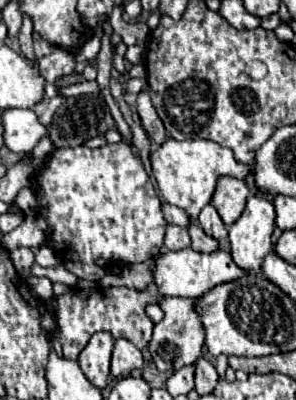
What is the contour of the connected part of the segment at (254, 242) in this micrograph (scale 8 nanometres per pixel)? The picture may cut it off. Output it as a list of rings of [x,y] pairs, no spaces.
[[[251,195],[245,211],[229,227],[231,257],[245,271],[261,271],[267,253],[273,251],[271,235],[275,229],[275,209],[265,195]]]

